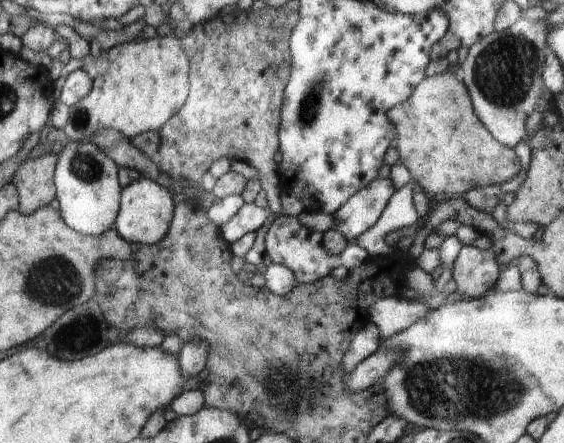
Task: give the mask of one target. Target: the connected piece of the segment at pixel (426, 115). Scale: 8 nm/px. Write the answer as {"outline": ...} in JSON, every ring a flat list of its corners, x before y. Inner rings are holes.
{"outline":[[452,70,425,77,415,89,415,95,407,103,400,103,389,111,390,120,396,131,399,161,411,171,412,179,417,181,417,188,422,189,434,200,446,195,464,197,476,187,500,185,509,177,517,175,521,169,515,150,495,141,495,137,479,121,479,117,473,111,467,89,463,87,463,82,459,81,461,80,458,73]]}

